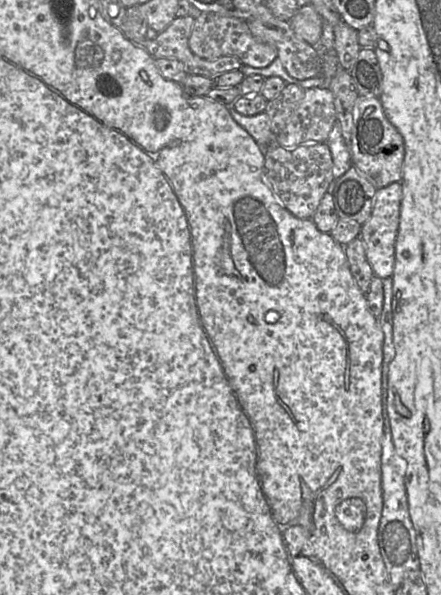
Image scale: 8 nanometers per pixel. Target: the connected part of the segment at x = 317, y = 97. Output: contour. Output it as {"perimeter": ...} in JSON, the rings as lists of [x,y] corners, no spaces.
{"perimeter":[[[309,88],[283,130],[276,136],[276,145],[293,149],[305,143],[326,143],[336,121],[331,89]]]}

